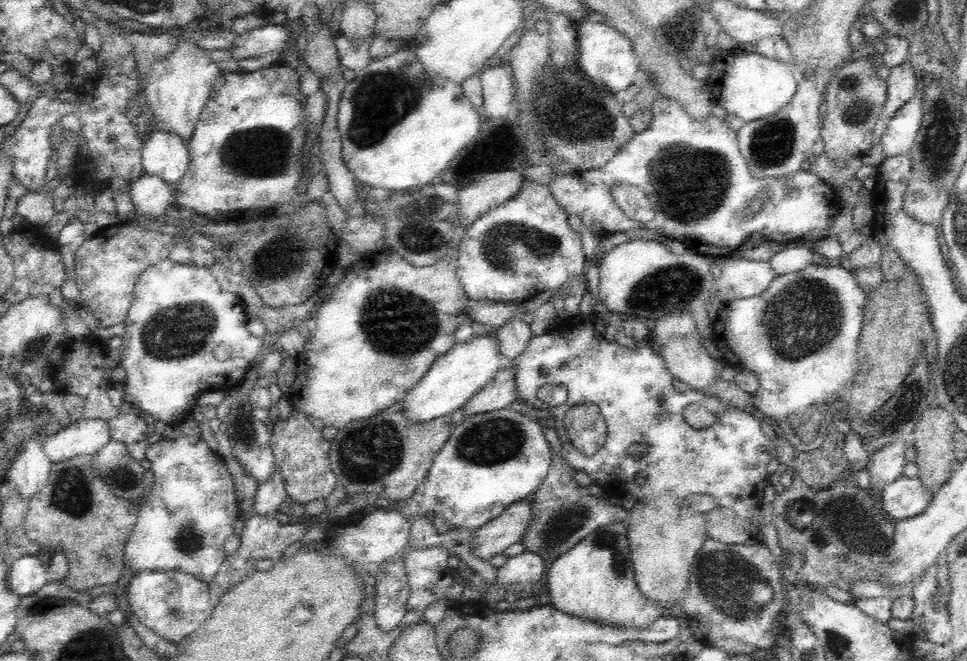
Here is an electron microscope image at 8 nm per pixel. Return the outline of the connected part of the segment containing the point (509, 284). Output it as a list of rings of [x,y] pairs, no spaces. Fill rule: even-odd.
[[[529,182],[527,185],[520,187],[520,190],[516,192],[512,198],[504,201],[504,204],[498,204],[494,208],[490,208],[488,212],[480,214],[480,218],[477,218],[470,226],[465,227],[465,234],[462,241],[458,245],[458,258],[457,258],[457,275],[460,277],[461,288],[464,289],[466,297],[470,301],[492,301],[492,302],[526,302],[542,290],[554,290],[562,289],[562,286],[576,274],[580,274],[584,270],[584,262],[586,262],[587,256],[583,253],[581,248],[581,234],[574,232],[571,229],[567,221],[568,213],[566,209],[561,207],[554,199],[552,191],[548,185],[539,184],[536,182]]]

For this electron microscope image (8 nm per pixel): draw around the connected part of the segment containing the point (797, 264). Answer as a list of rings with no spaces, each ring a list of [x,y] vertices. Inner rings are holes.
[[[790,242],[785,245],[782,252],[775,253],[769,260],[770,266],[774,273],[776,273],[776,276],[802,270],[814,258],[814,250],[802,242]]]

